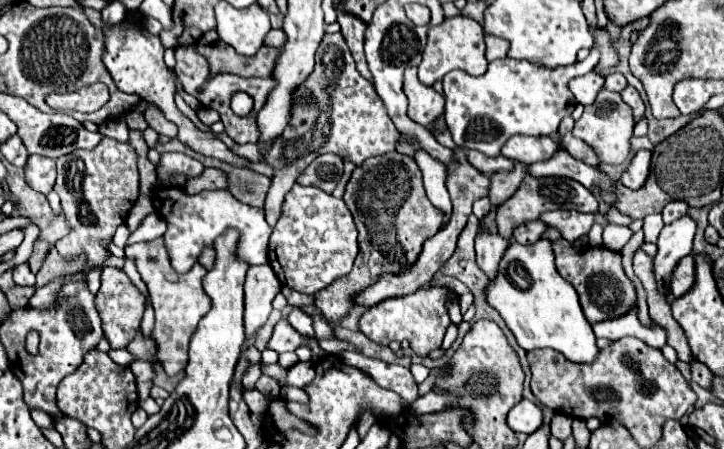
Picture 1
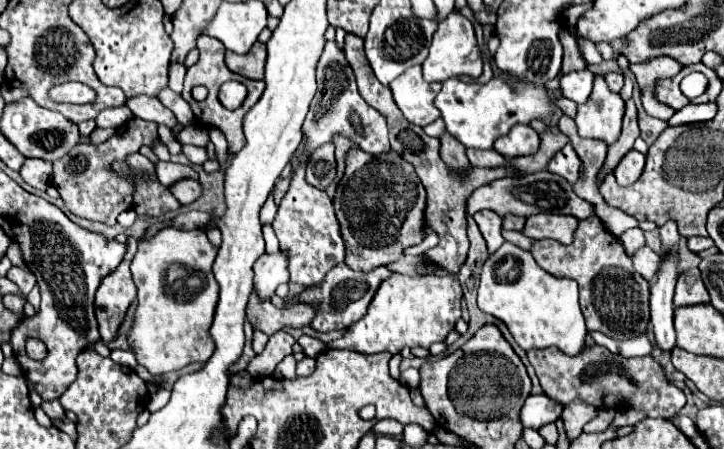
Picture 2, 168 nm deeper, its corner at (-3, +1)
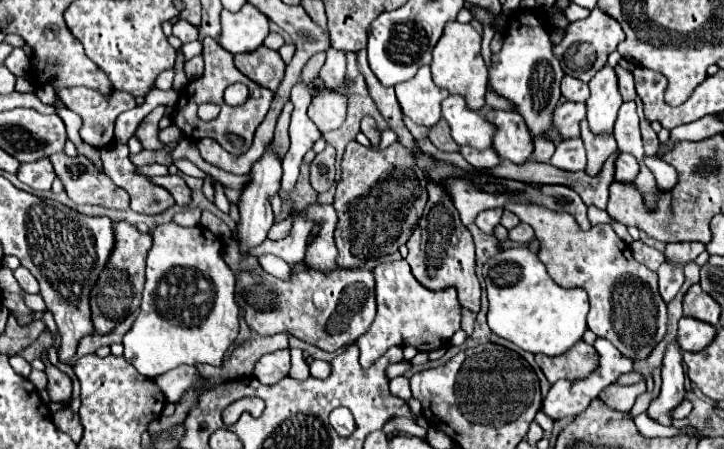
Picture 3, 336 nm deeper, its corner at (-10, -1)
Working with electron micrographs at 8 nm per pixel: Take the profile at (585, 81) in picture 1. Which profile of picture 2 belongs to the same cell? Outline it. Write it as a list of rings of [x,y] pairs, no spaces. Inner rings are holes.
[[[581,69],[581,71],[561,75],[563,97],[567,97],[575,103],[587,101],[587,97],[591,95],[591,77],[595,77],[595,75],[589,69]]]

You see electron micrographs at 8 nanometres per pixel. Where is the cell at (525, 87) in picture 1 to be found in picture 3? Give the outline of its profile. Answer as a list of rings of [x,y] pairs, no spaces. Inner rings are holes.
[[[448,95],[442,101],[442,117],[448,121],[452,137],[458,145],[470,145],[474,149],[492,147],[498,127],[486,119],[486,109],[470,109],[462,95]]]

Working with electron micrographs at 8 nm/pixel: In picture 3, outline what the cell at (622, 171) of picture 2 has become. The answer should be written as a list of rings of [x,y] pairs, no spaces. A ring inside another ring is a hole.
[[[620,153],[618,161],[616,161],[616,179],[622,183],[634,183],[638,173],[640,173],[638,159],[630,153]]]

